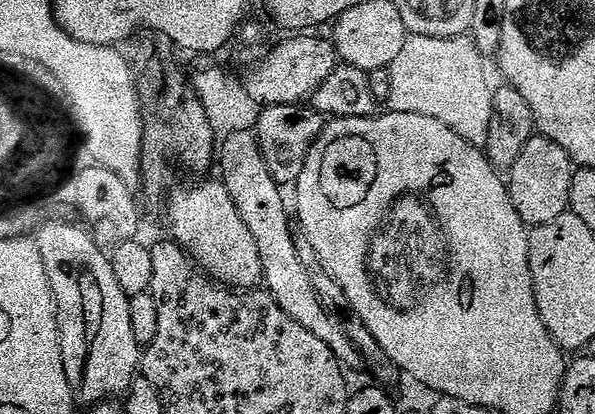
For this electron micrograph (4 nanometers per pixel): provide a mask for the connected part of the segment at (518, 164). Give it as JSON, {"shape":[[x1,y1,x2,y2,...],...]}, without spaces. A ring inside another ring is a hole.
{"shape":[[539,135,529,139,526,147,522,147,522,155,518,155,518,159,510,166,509,173,512,174,507,174,506,177,508,194,514,203,514,211,518,211,525,225,529,227,545,225,558,219,558,215,569,212,568,200,573,172,574,166,570,155,562,151,558,143]]}

